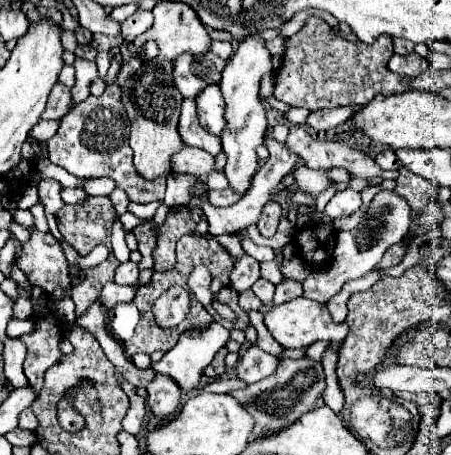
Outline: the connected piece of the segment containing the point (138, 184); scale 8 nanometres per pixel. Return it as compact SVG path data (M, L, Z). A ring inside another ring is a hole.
M107 83L101 97L89 95L77 107L73 107L63 119L59 131L47 141L49 161L63 167L67 173L87 177L109 177L119 189L123 189L133 203L161 201L165 195L165 175L157 179L143 179L133 167L133 155L129 151L129 119L121 109L121 89L117 83Z

